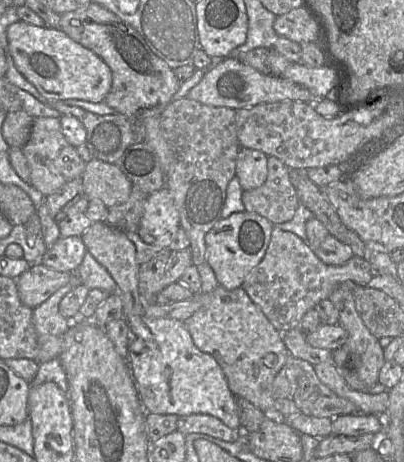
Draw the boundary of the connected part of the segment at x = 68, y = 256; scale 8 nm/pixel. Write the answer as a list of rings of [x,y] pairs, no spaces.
[[[60,237],[46,250],[41,264],[56,271],[74,274],[86,252],[81,237]]]

